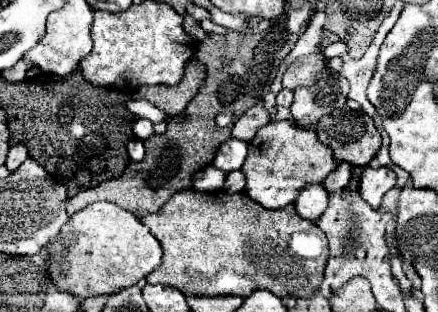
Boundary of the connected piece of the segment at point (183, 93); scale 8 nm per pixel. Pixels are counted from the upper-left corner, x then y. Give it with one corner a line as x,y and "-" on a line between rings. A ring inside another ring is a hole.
193,58
185,68
185,78
177,86
173,86
173,88
167,88
167,86
141,88
133,94
133,98
151,102
159,110
163,110
167,116
177,116
179,112
185,110
185,106
197,94
203,78
205,78
203,66
199,64
197,58

